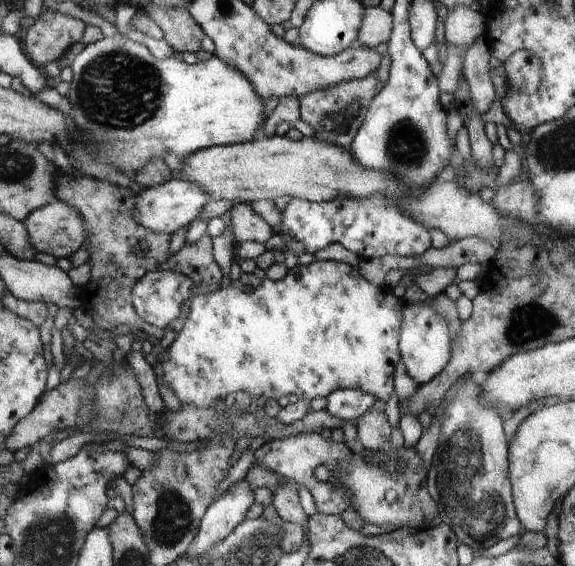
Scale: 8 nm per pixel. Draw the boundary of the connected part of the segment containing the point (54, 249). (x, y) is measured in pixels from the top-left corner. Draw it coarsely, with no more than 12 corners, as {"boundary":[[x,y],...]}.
{"boundary":[[63,200],[23,221],[37,253],[69,259],[86,241],[86,223]]}

